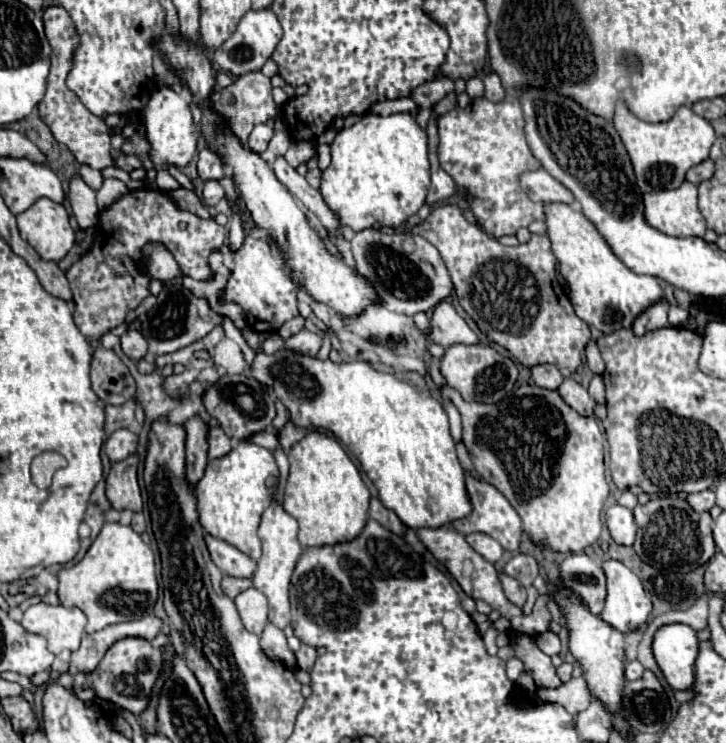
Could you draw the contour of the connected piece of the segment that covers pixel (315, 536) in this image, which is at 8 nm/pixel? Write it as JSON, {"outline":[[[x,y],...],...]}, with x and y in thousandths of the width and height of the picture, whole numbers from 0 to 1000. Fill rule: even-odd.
{"outline":[[[426,581],[395,614],[401,633],[393,654],[390,686],[412,703],[415,735],[461,735],[464,729],[486,729],[508,697],[511,665],[478,608],[461,590]]]}

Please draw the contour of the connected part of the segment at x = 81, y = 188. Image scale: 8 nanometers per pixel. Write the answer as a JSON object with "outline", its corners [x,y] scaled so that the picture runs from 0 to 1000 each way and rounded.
{"outline":[[[98,237],[92,266],[109,301],[134,301],[134,258],[112,237]]]}

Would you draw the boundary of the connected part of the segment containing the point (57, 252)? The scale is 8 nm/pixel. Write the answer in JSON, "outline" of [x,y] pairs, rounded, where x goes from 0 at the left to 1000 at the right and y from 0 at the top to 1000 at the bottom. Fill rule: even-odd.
{"outline":[[[54,266],[40,283],[23,288],[23,301],[26,301],[26,312],[29,320],[48,334],[48,339],[59,347],[59,350],[73,350],[81,353],[103,328],[103,315],[101,307],[95,304],[95,288],[87,280],[87,275],[73,272],[67,266]]]}

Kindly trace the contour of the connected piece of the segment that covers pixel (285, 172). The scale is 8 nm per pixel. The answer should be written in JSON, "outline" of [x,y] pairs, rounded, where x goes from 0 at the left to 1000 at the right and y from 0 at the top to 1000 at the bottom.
{"outline":[[[384,210],[376,218],[373,226],[376,226],[382,242],[395,250],[395,256],[401,258],[413,279],[417,280],[426,300],[437,310],[442,320],[448,323],[450,334],[453,335],[453,328],[461,331],[475,354],[488,361],[489,351],[483,339],[483,328],[474,320],[470,301],[464,299],[461,288],[450,280],[450,275],[445,272],[442,261],[434,253],[428,253],[423,248],[423,242],[415,234],[409,234],[409,229],[401,226],[393,218],[390,210]]]}

